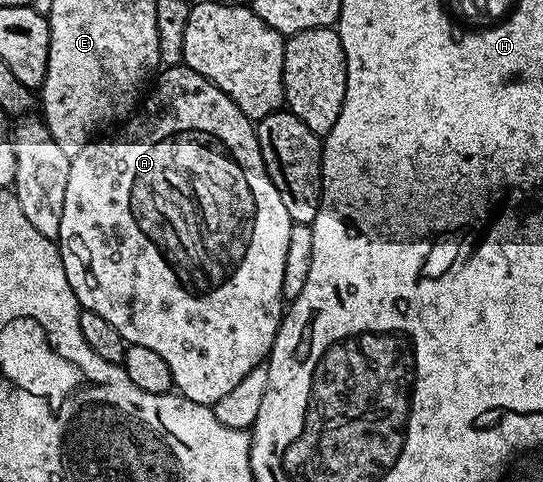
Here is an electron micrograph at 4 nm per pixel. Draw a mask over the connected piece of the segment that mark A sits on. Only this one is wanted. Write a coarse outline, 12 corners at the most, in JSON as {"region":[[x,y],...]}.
{"region":[[186,65],[71,156],[80,308],[213,405],[271,354],[292,221]]}

